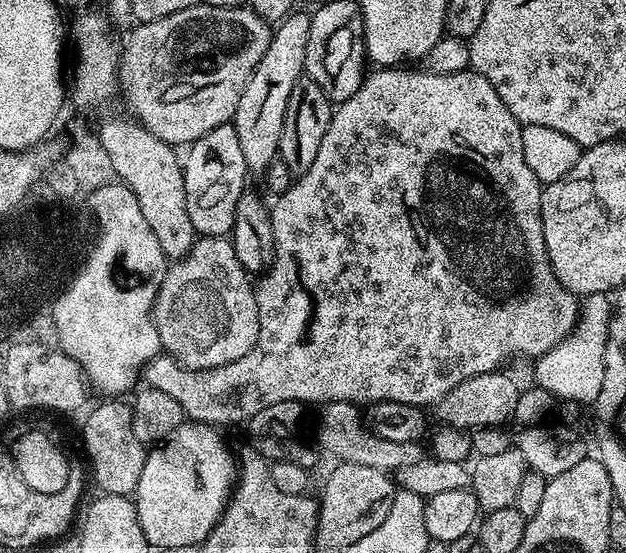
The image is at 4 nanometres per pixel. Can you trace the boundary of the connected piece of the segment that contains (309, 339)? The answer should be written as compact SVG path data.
M380 66L372 70L376 72L369 71L365 75L360 89L350 98L341 100L335 105L332 121L328 123L326 134L322 134L322 146L318 146L318 155L315 156L314 162L310 162L310 170L306 170L300 176L295 177L289 189L285 193L277 195L271 201L270 215L272 217L272 229L274 230L274 259L267 271L259 277L259 280L261 279L260 284L258 280L254 288L256 301L258 302L258 322L260 323L255 346L242 358L217 368L186 368L177 364L175 358L167 354L155 356L144 367L142 373L143 383L154 390L162 390L168 397L174 398L174 402L178 402L178 406L182 406L184 415L189 421L211 424L213 426L221 426L220 424L243 425L251 416L258 414L258 410L266 410L266 406L274 406L274 402L294 402L295 400L300 401L305 406L311 406L311 404L321 406L334 402L371 406L378 403L379 400L406 402L407 404L418 404L421 406L429 406L428 404L430 404L432 406L466 379L474 378L478 374L486 374L487 372L503 369L505 367L503 364L507 360L516 360L519 356L532 356L531 358L544 356L550 350L554 350L554 346L558 346L558 342L565 340L569 333L572 332L579 317L582 304L576 293L571 292L566 286L562 286L562 282L554 274L554 266L550 262L550 254L546 250L546 238L544 237L542 218L540 217L542 185L534 174L534 170L530 170L530 166L526 166L526 154L522 154L522 134L520 133L522 125L520 121L514 119L510 114L510 110L502 102L502 98L498 98L494 86L490 86L488 79L475 70L438 74L431 70L415 72L412 68L415 67Z

